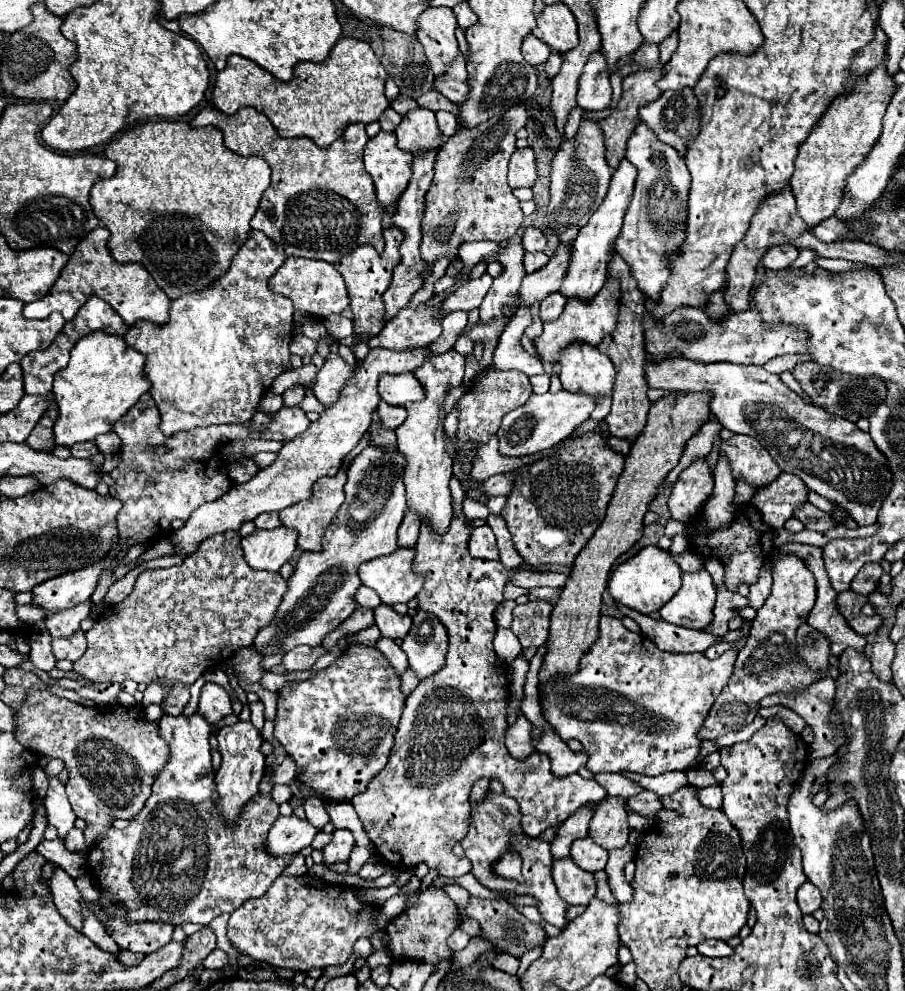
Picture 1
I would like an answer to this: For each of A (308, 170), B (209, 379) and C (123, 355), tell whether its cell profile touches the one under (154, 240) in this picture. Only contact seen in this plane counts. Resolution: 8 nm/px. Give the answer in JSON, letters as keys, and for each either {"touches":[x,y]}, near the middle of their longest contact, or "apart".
{"A":{"touches":[241,155]},"B":{"touches":[219,276]},"C":"apart"}

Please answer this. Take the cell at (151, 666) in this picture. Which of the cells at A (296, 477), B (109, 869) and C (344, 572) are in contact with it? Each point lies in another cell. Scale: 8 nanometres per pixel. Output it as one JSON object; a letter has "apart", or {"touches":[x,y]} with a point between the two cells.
{"A":{"touches":[209,536]},"B":{"touches":[171,715]},"C":{"touches":[273,616]}}

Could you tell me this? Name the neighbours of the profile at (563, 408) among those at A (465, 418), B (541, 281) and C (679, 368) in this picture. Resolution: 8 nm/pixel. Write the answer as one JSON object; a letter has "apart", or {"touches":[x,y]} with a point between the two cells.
{"A":{"touches":[511,410]},"B":"apart","C":"apart"}

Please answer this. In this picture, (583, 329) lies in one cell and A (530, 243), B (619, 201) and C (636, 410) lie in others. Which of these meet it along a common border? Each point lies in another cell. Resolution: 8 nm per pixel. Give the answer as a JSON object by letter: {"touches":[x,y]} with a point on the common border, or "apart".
{"A":"apart","B":{"touches":[592,297]},"C":{"touches":[618,309]}}

